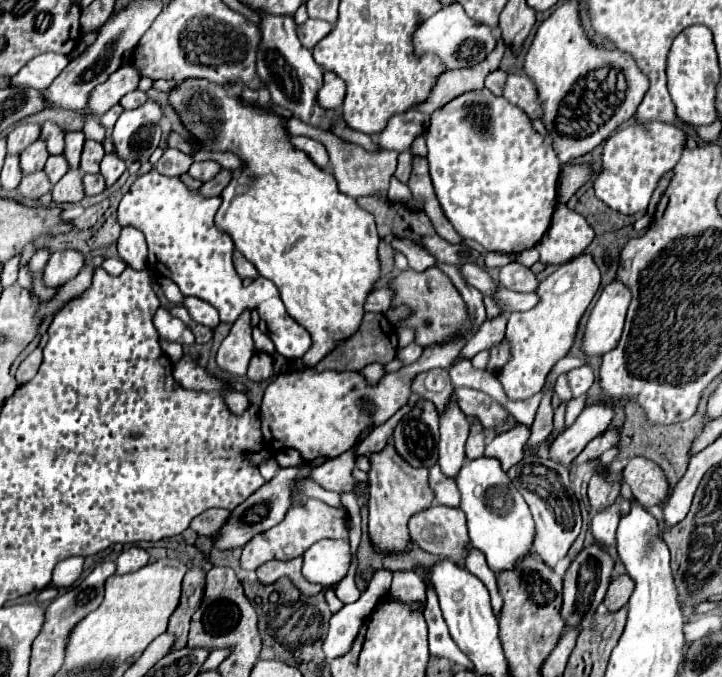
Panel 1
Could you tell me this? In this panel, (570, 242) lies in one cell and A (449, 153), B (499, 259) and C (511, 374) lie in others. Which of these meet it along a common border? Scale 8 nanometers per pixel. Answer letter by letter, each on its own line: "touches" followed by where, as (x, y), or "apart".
A: touches (549, 224)
B: apart
C: touches (571, 259)

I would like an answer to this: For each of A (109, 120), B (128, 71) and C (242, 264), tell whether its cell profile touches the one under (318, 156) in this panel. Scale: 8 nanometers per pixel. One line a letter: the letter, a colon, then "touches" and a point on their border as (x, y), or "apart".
A: apart
B: apart
C: apart

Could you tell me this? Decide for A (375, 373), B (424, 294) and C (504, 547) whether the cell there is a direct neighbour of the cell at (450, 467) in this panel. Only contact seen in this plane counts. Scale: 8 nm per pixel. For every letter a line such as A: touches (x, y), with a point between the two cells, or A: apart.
A: apart
B: apart
C: touches (459, 469)

